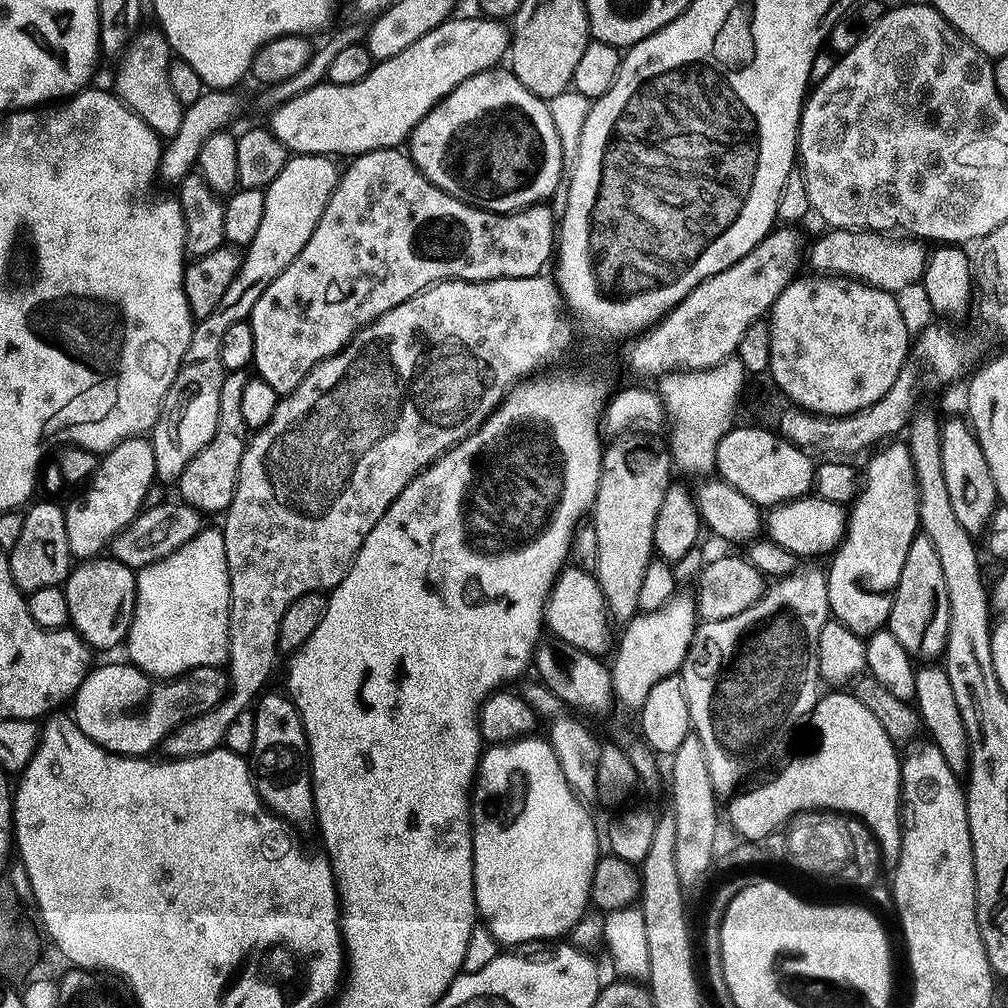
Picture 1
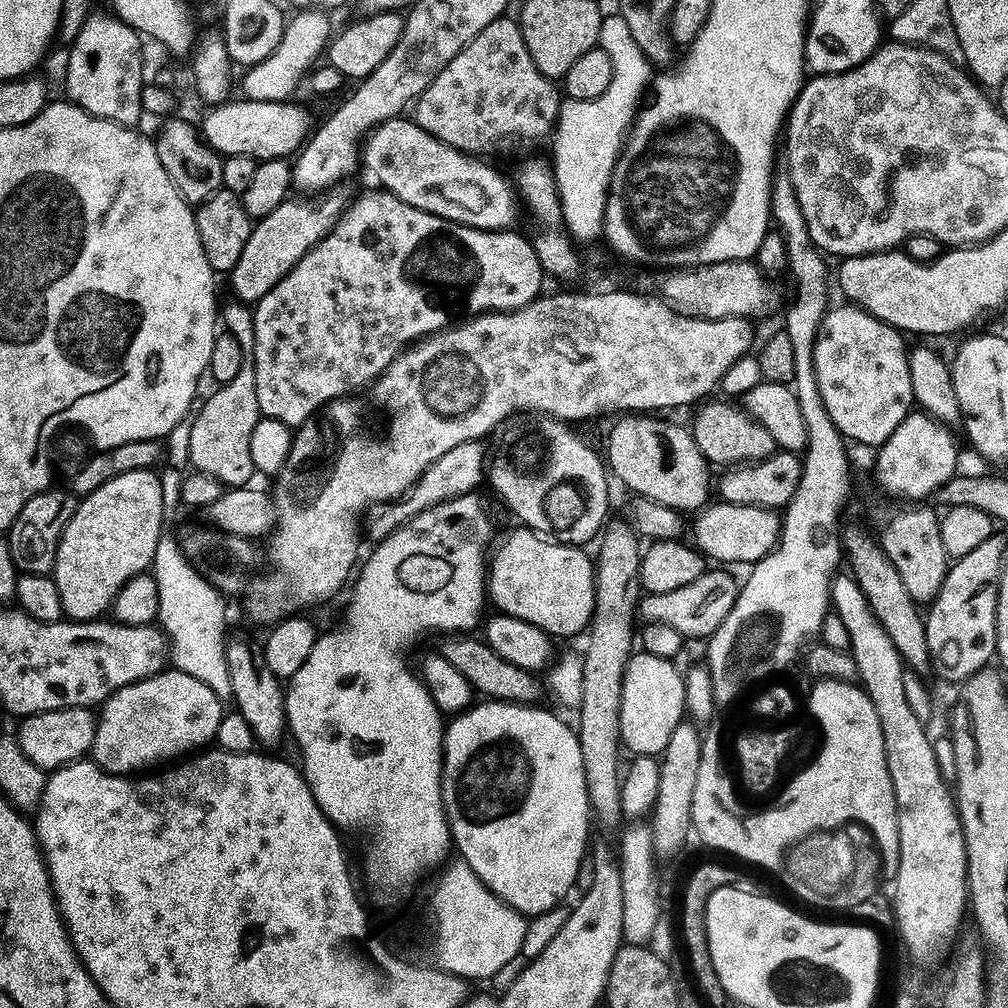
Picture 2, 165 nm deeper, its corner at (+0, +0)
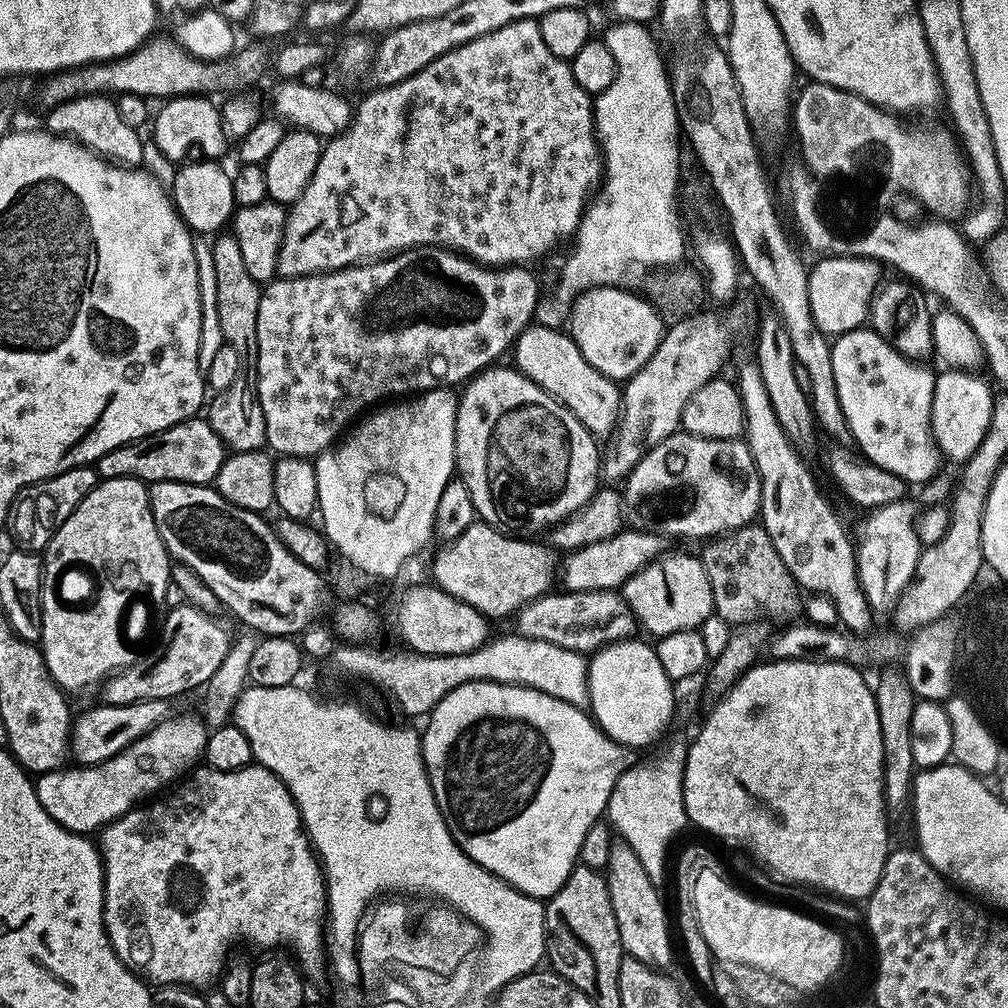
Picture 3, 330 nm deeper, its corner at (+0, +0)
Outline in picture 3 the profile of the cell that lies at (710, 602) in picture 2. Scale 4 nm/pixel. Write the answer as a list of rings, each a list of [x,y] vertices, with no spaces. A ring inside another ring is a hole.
[[[556,591],[545,592],[544,595],[534,598],[515,613],[515,631],[519,635],[534,638],[538,642],[554,642],[554,646],[562,646],[566,650],[585,654],[595,654],[608,644],[630,640],[637,635],[636,616],[619,591]]]

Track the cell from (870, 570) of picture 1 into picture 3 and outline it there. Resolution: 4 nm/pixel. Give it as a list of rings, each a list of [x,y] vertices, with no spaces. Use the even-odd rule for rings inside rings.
[[[944,370],[944,373],[941,371],[937,375],[932,403],[932,439],[945,461],[969,460],[974,450],[978,450],[982,438],[986,438],[990,414],[996,402],[994,391],[992,392],[993,385],[976,375],[980,374],[972,370]]]

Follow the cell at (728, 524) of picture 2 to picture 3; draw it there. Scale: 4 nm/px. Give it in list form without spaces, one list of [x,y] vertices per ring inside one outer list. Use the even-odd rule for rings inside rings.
[[[621,530],[615,532],[606,542],[594,542],[577,552],[569,552],[562,560],[563,587],[570,592],[586,590],[620,590],[626,581],[638,570],[642,570],[652,560],[665,555],[665,537],[653,532],[633,532]]]

